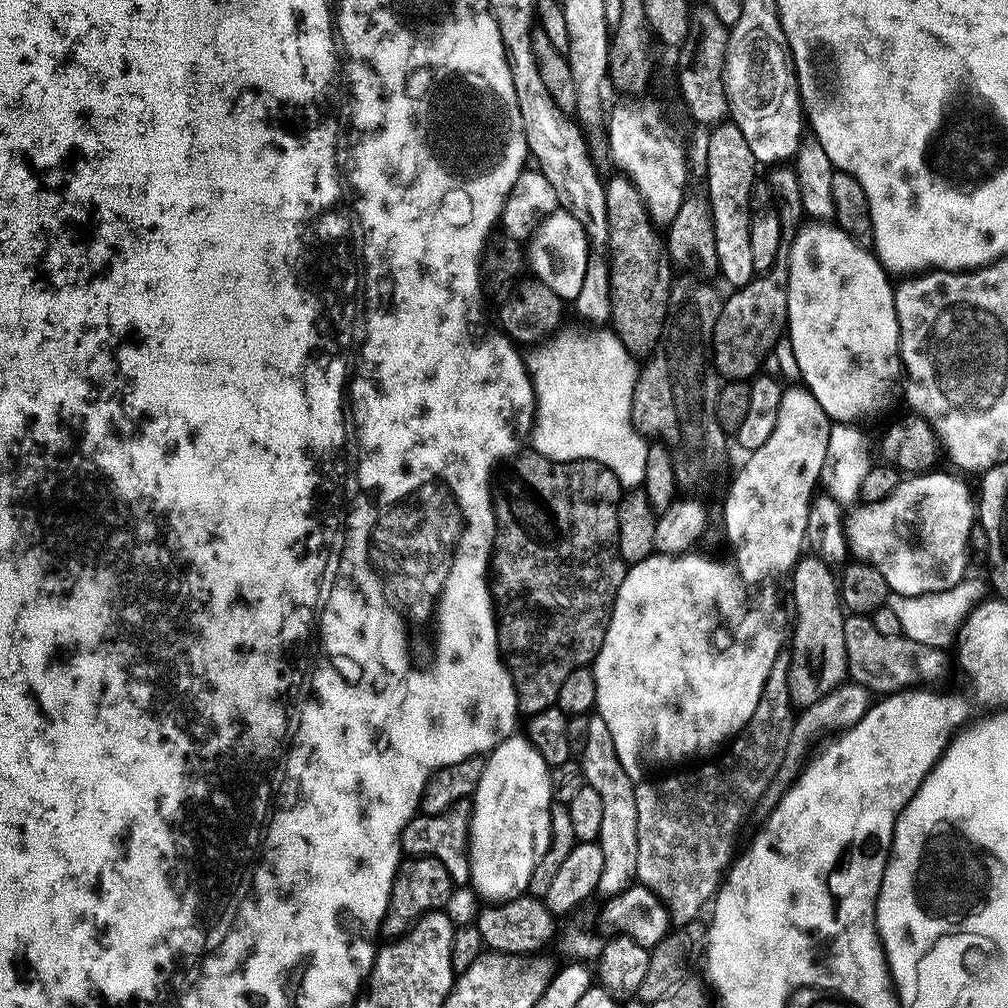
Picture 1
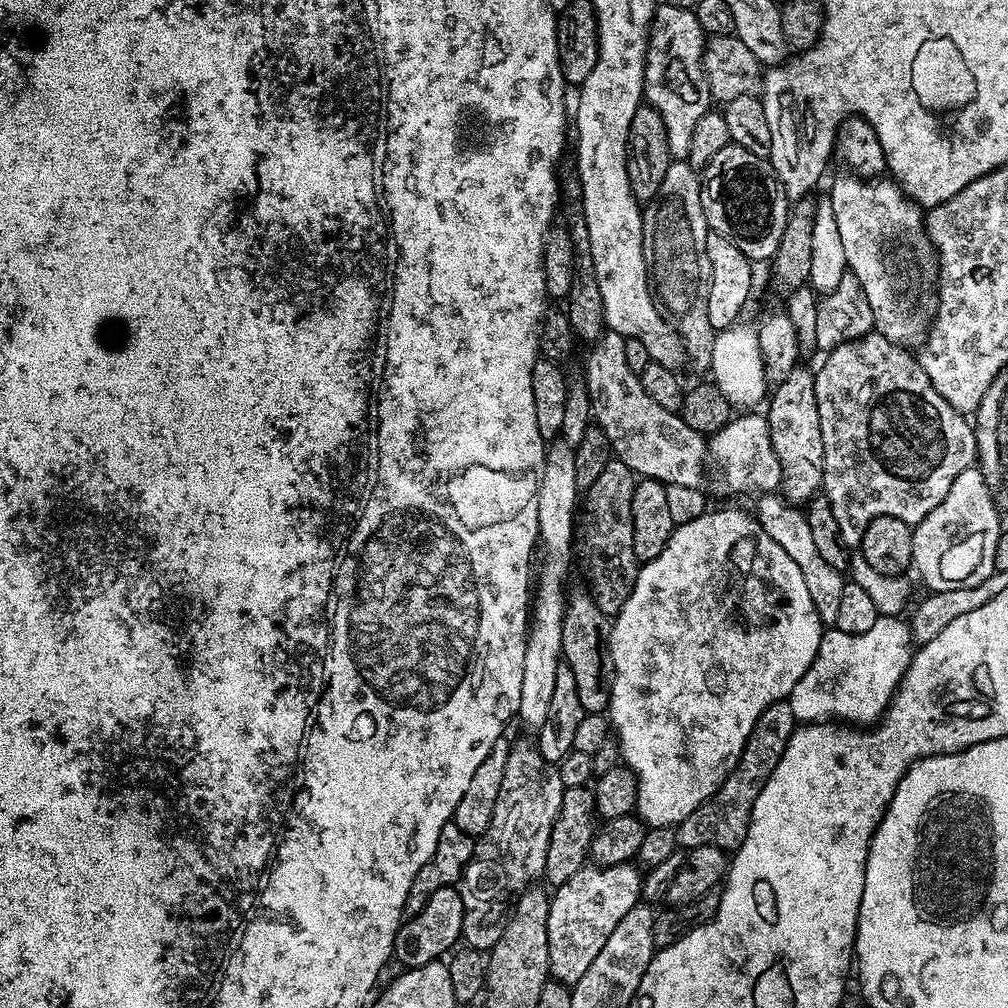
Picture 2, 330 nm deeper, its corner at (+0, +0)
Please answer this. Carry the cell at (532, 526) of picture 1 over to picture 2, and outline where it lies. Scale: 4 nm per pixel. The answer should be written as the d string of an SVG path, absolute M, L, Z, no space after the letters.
M614 458L606 465L601 477L598 478L590 490L586 493L586 500L592 503L592 508L583 509L582 528L588 533L584 536L584 568L588 571L588 584L592 596L596 600L596 605L610 618L615 618L625 605L626 599L634 590L634 582L637 581L637 574L640 569L640 561L634 554L632 521L632 499L636 489L637 477L619 459Z

